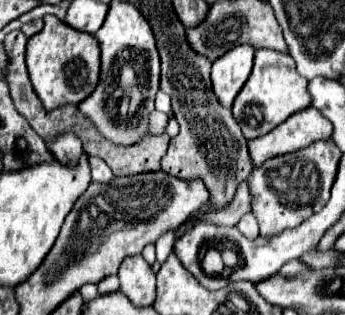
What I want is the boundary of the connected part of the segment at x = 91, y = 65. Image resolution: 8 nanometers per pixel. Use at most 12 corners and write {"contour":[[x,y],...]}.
{"contour":[[55,16],[27,42],[45,110],[81,104],[97,86],[95,36]]}

